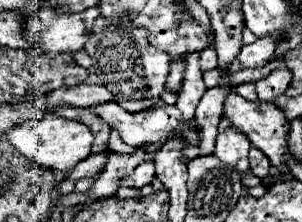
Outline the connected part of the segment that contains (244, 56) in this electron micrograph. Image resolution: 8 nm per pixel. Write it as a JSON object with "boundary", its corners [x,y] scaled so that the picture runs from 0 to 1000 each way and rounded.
{"boundary":[[[854,176],[834,203],[808,203],[795,248],[755,311],[762,320],[795,320],[795,311],[821,311],[821,302],[854,311],[907,266],[914,266],[914,176]]]}

